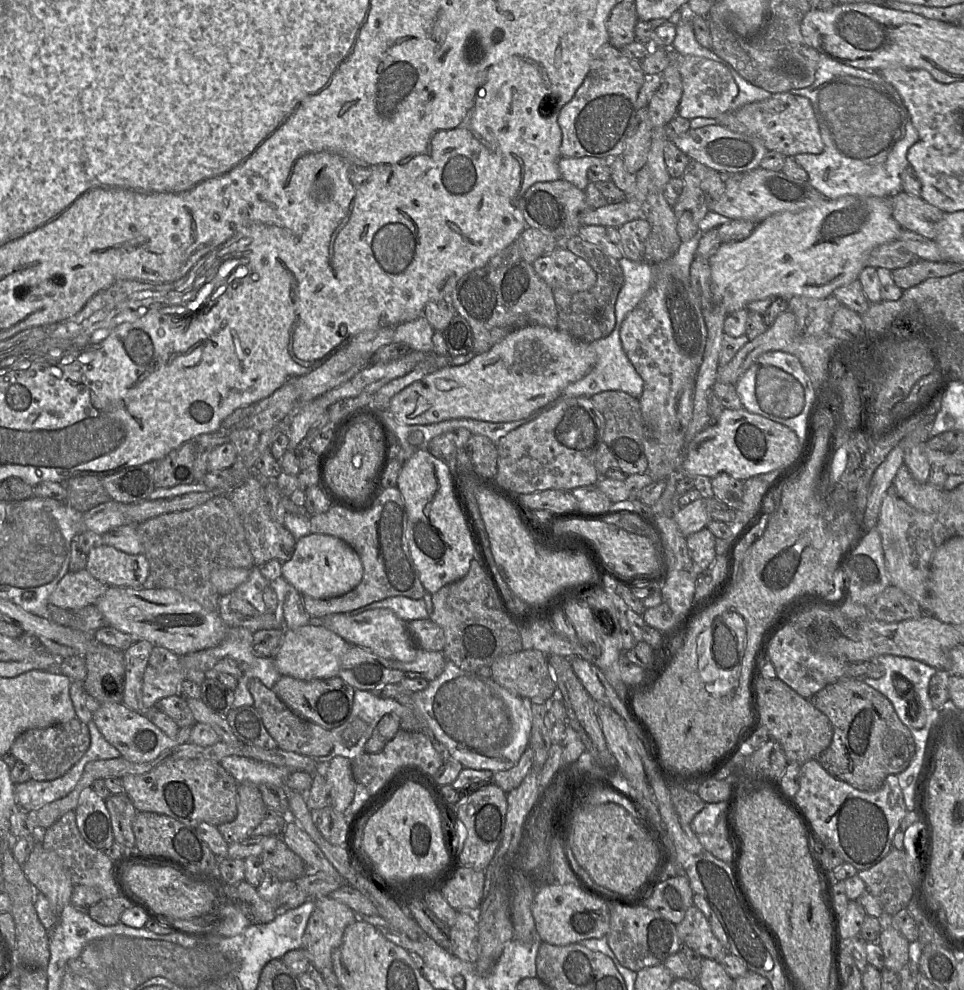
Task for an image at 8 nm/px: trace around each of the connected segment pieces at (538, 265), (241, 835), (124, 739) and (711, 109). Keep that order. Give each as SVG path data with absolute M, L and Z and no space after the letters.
M565 247L555 248L550 253L537 258L532 265L537 275L552 290L560 288L569 292L580 292L592 288L596 282L596 273L590 265Z
M240 783L237 795L237 816L228 823L217 826L219 832L230 845L252 836L252 831L260 824L266 811L259 788L251 783Z
M121 703L99 704L93 712L92 721L104 736L121 754L121 757L136 763L150 762L164 751L189 742L192 727L179 729L175 738L168 737L145 715L135 712Z
M679 55L679 61L683 93L677 110L678 115L692 120L698 117L716 119L727 113L739 93L730 70L720 62L698 56Z

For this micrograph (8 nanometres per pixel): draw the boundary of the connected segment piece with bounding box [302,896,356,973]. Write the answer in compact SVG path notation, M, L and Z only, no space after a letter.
M329 896L314 901L315 909L302 937L302 949L311 965L322 973L332 969L332 953L341 945L345 929L356 922L356 913Z

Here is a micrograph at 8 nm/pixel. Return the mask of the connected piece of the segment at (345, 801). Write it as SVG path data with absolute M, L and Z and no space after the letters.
M336 756L329 763L318 763L318 765L324 770L324 777L331 786L332 807L344 813L353 801L356 787L351 760Z

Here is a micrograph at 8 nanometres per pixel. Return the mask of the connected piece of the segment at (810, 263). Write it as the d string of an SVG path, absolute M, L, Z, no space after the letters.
M845 195L837 199L824 198L821 202L800 211L776 213L758 223L757 227L746 239L721 244L716 253L709 259L711 270L711 291L716 298L721 300L725 306L727 314L746 308L752 301L763 300L766 298L782 297L788 300L794 296L805 296L818 299L826 298L829 295L832 295L833 290L836 288L858 280L861 271L866 267L866 259L869 253L882 244L897 240L901 229L901 226L892 215L890 197Z

